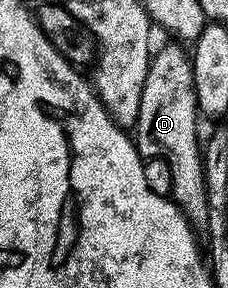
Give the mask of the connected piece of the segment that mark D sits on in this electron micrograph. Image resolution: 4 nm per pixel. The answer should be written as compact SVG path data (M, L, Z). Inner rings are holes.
M178 41L168 43L151 55L145 88L141 92L141 108L133 127L133 141L144 159L160 158L167 165L171 173L170 197L191 223L191 229L203 232L209 224L209 198L203 175L201 134L199 138L201 115L193 88L191 56Z

